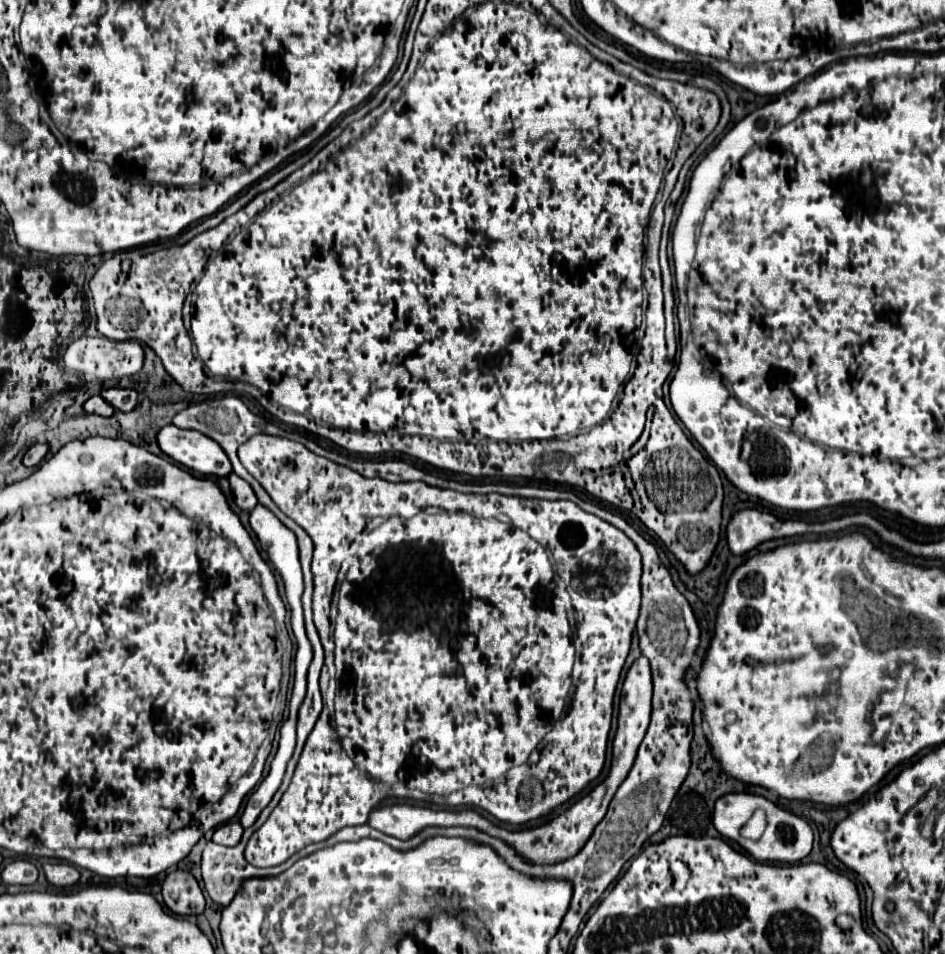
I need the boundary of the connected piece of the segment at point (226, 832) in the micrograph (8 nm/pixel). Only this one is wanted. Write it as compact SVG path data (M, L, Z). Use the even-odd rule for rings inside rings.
M228 821L228 823L220 825L220 827L216 827L216 831L214 831L214 835L212 835L212 841L218 843L218 845L234 847L234 845L240 841L242 831L244 831L244 829L242 829L242 825L240 825L238 821Z

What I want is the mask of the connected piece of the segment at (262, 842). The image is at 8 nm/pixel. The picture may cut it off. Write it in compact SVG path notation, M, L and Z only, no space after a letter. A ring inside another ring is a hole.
M260 433L260 435L256 435L256 437L250 437L250 439L248 439L248 441L246 441L246 443L242 443L242 445L240 445L240 449L238 449L238 459L240 459L240 463L242 463L242 465L244 465L244 467L246 467L246 471L248 471L248 473L250 473L250 475L252 475L252 477L254 477L254 479L256 479L256 481L258 481L258 483L260 483L260 485L262 485L262 487L264 487L264 489L266 489L266 493L268 493L268 495L270 495L270 497L272 497L272 501L274 501L274 503L276 503L276 505L278 505L278 507L280 507L280 511L282 511L282 513L284 513L284 515L288 515L288 517L290 517L290 519L292 519L292 521L296 521L296 523L298 523L298 525L300 525L300 527L302 527L302 529L304 529L304 531L306 531L306 533L308 533L308 535L310 535L310 539L312 539L312 543L313 543L313 545L314 545L314 551L313 551L313 556L312 556L312 573L314 573L314 577L320 577L320 585L338 585L338 575L340 575L340 569L344 569L344 571L348 571L348 573L346 573L346 581L344 581L344 583L342 583L342 585L340 585L340 603L338 603L338 601L336 601L336 597L314 597L314 605L330 605L330 609L332 609L332 611L336 611L336 615L334 615L334 617L324 617L324 613L314 613L314 621L320 621L320 625L316 625L316 627L318 627L318 631L320 631L320 639L322 639L322 645L326 645L326 647L330 647L330 649L332 649L332 647L334 647L334 641L336 641L336 677L338 677L338 685L340 685L340 689L338 689L338 691L336 691L336 711L328 711L328 709L326 709L326 706L325 706L325 707L324 707L324 709L323 709L323 710L322 710L322 712L321 712L321 714L320 714L320 716L319 716L319 718L318 718L318 720L317 720L317 722L316 722L316 724L315 724L315 726L314 726L314 729L313 729L313 730L312 730L312 732L311 732L311 733L310 733L310 737L308 737L308 741L306 741L306 745L304 745L304 751L302 751L302 755L300 755L300 761L298 761L298 765L296 765L296 771L294 771L294 779L292 779L292 787L288 787L288 791L286 791L286 793L284 793L284 795L282 795L282 799L280 799L280 803L278 803L278 805L276 805L276 809L274 809L274 811L272 811L272 815L270 815L270 817L268 817L268 821L266 821L266 823L264 823L264 825L262 825L262 827L260 827L260 829L258 829L258 831L254 831L254 835L252 835L252 837L250 837L250 841L248 841L248 845L246 845L246 853L244 853L244 855L246 855L246 861L248 861L248 863L252 863L252 865L256 865L256 867L274 867L274 865L280 865L280 863L284 863L284 861L286 861L286 859L288 859L288 857L290 857L290 855L294 855L294 853L296 853L296 851L300 851L300 849L302 849L302 847L306 847L306 845L310 845L310 843L318 843L318 841L324 841L324 839L328 839L328 837L330 837L330 835L332 835L332 833L336 833L336 831L338 831L338 829L342 829L342 827L346 827L346 825L362 825L362 823L366 823L366 821L368 821L368 815L370 815L370 811L372 811L372 809L374 809L374 807L378 807L378 805L380 805L380 799L386 799L386 797L406 797L406 793L410 793L410 791L414 791L414 785L412 785L412 787L406 787L406 785L404 785L404 783L396 783L396 781L406 781L406 783L408 783L408 777L414 777L414 775L416 775L416 773L420 773L420 787L422 787L422 791L424 791L424 793L436 793L436 795L446 795L446 797L444 797L444 801L450 801L450 805L454 805L454 807L456 807L456 805L470 805L470 801L472 801L472 805L474 805L474 801L476 801L476 807L480 807L480 809L486 809L486 811L488 811L488 813L492 813L492 815L494 815L494 817L496 817L496 819L500 819L500 821L508 821L508 823L526 823L526 821L532 821L532 819L538 819L538 817L542 817L542 815L548 815L548 813L550 813L550 811L552 811L552 809L554 809L554 807L558 807L558 805L562 805L562 803L566 803L566 801L568 801L568 799L570 799L570 797L572 797L572 795L576 795L576 793L580 793L580 791L582 791L582 789L584 789L584 787L586 787L586 785L588 785L588 783L592 783L592 781L594 781L594 779L596 779L596 777L598 777L598 775L600 775L600 771L602 771L602 767L604 767L604 759L606 759L606 743L608 743L608 731L610 731L610 723L612 723L612 699L614 699L614 691L616 691L616 687L617 687L617 685L618 685L618 681L619 681L619 679L620 679L620 673L621 673L621 671L622 671L622 667L624 667L624 661L626 661L626 655L628 655L628 653L629 653L629 650L630 650L630 641L632 641L632 631L634 631L634 627L636 627L636 619L638 619L638 611L640 611L640 604L641 604L641 596L642 596L642 595L641 595L641 589L640 589L640 579L641 579L641 574L642 574L642 559L641 559L641 555L640 555L640 552L639 552L639 551L638 551L638 549L637 549L637 547L636 547L636 546L635 546L635 544L634 544L634 543L633 543L633 541L632 541L632 540L631 540L631 539L630 539L630 538L629 538L629 537L627 537L627 536L626 536L626 535L625 535L625 534L624 534L624 533L623 533L623 532L622 532L622 531L618 531L618 529L616 529L616 527L612 527L612 525L610 525L610 523L606 523L606 521L602 521L602 519L598 519L598 517L594 517L594 515L590 515L590 513L584 513L584 511L582 511L582 509L580 509L580 507L578 507L578 505L574 505L574 503L572 503L572 501L548 501L548 499L524 499L524 501L522 501L522 503L524 503L524 519L522 519L522 521L520 521L520 527L514 527L514 523L512 523L512 521L510 521L510 523L502 523L502 521L498 521L498 519L494 519L494 517L488 517L488 519L486 519L486 517L482 517L482 505L486 505L486 509L492 509L492 503L498 503L498 501L504 501L504 499L506 499L506 497L504 497L504 495L494 495L494 497L486 497L486 495L466 495L466 493L458 493L458 491L450 491L450 489L444 489L444 491L442 491L442 489L438 489L438 487L430 487L430 485L424 485L424 483L422 483L422 481L414 481L414 483L390 483L390 481L380 481L380 477L376 477L376 479L366 479L366 477L362 477L362 475L360 475L360 473L356 473L356 471L352 471L352 469L348 469L348 467L342 467L342 465L338 465L338 463L334 463L334 461L330 461L330 459L324 459L324 457L320 457L320 455L316 455L316 453L312 453L312 451L308 451L308 449L306 449L306 447L304 447L304 445L302 445L302 443L298 443L298 441L290 441L290 439L284 439L284 437L274 437L274 435L264 435L264 433ZM548 551L550 551L550 555L552 555L552 561L556 561L556 565L564 565L564 561L570 561L570 565L576 565L576 573L564 573L564 583L566 583L566 589L574 589L574 593L576 593L576 599L578 599L578 601L576 601L576 605L574 605L574 617L576 617L576 643L578 643L578 645L575 645L575 646L576 646L576 653L577 653L577 654L576 654L576 655L575 655L575 661L576 661L576 662L575 662L575 663L574 663L574 647L572 647L572 631L570 631L570 625L568 625L568 619L566 619L566 611L564 611L564 605L562 605L562 603L560 603L560 601L558 601L558 595L556 595L556 585L558 585L558 575L556 575L556 573L554 573L554 571L552 571L552 565L550 565L550 561L548 561ZM584 555L596 555L596 557L594 557L594 559L598 559L598 567L596 567L596 569L592 569L592 567L588 567L588 565L586 565L586 563L582 563L582 559L584 559ZM578 591L588 591L588 593L604 593L604 591L606 591L606 593L616 593L616 595L618 595L618 597L614 597L614 595L612 595L612 597L604 597L604 609L596 609L596 605L586 605L586 607L584 607L584 609L582 609L582 605L584 605L584 603L588 603L588 601L586 601L586 599L584 599L584 597L582 597L582 595L580 595L580 593L578 593ZM575 679L578 679L578 680L579 680L579 681L578 681L578 685L575 685L575 684L573 684L573 690L574 690L574 693L572 693L572 705L566 705L566 703L568 703L568 691L570 691L570 685L572 685L572 680L573 680L573 681L574 681L574 680L575 680ZM542 737L544 737L544 745L548 745L548 755L546 755L546 753L540 753L540 757L542 757L542 755L544 755L544 759L540 759L540 761L536 761L536 763L534 763L534 765L530 765L530 769L528 769L528 777L526 777L526 775L524 775L524 777L522 777L522 779L510 779L510 777L508 777L508 783L502 783L502 781L504 781L504 773L508 773L508 769L512 769L512 767L516 767L516 765L526 765L526 763L528 763L528 757L530 757L530 753L532 753L532 749L536 749L536 747L538 747L538 745L540 745L540 741L542 741Z

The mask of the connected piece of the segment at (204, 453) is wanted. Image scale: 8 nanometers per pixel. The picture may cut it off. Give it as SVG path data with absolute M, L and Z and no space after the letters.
M166 425L158 433L158 445L164 455L200 475L228 477L232 465L216 441L190 429Z

